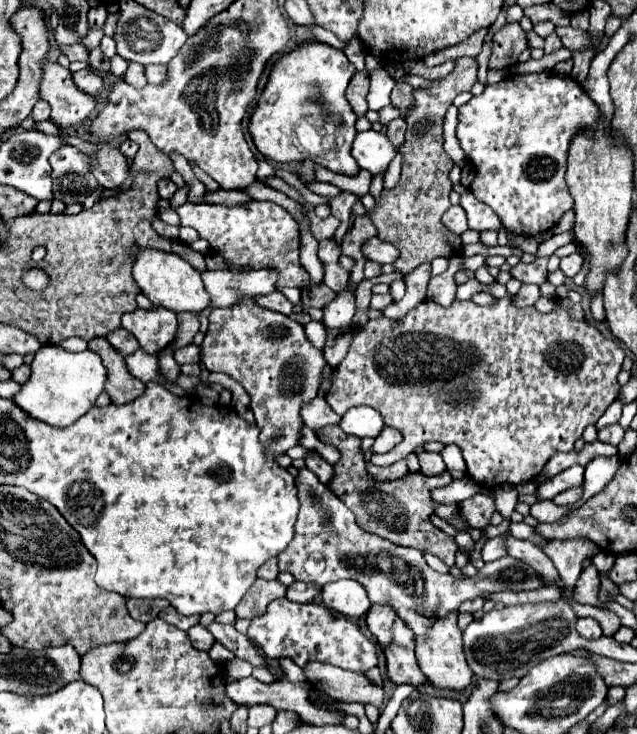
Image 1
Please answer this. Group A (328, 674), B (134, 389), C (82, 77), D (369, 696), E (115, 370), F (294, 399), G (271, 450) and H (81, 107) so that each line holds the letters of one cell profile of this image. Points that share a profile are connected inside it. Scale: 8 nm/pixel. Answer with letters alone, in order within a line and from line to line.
A D
B E
C
F G
H

